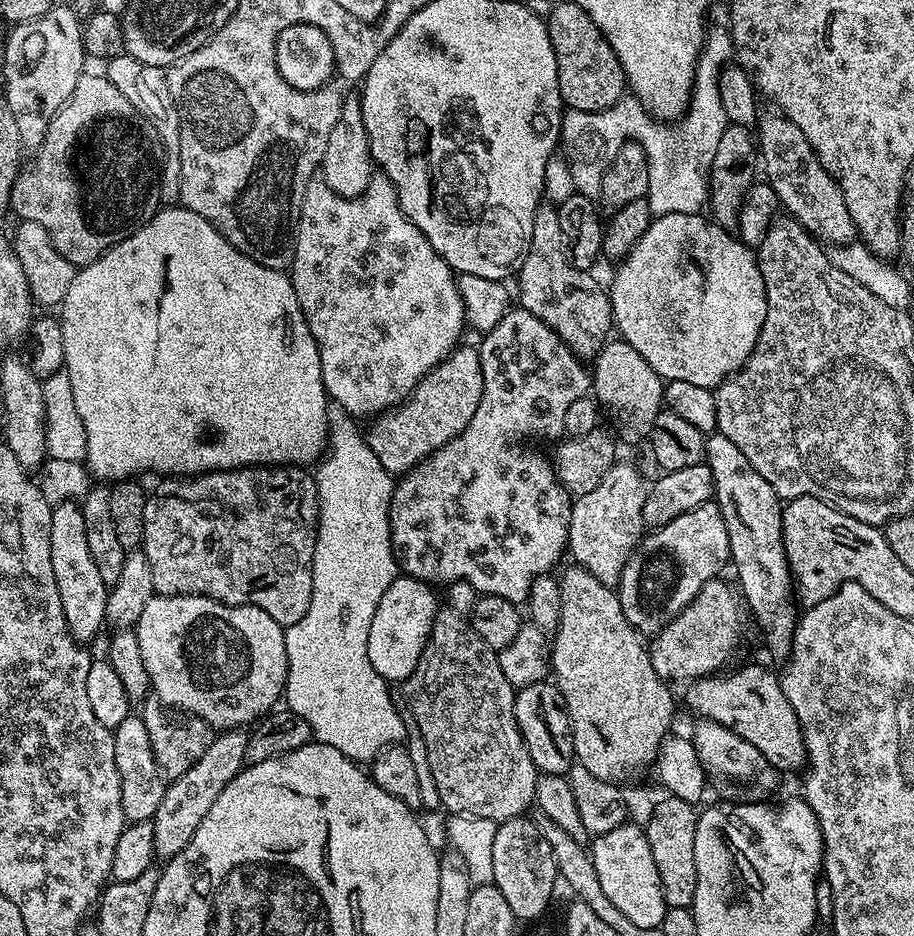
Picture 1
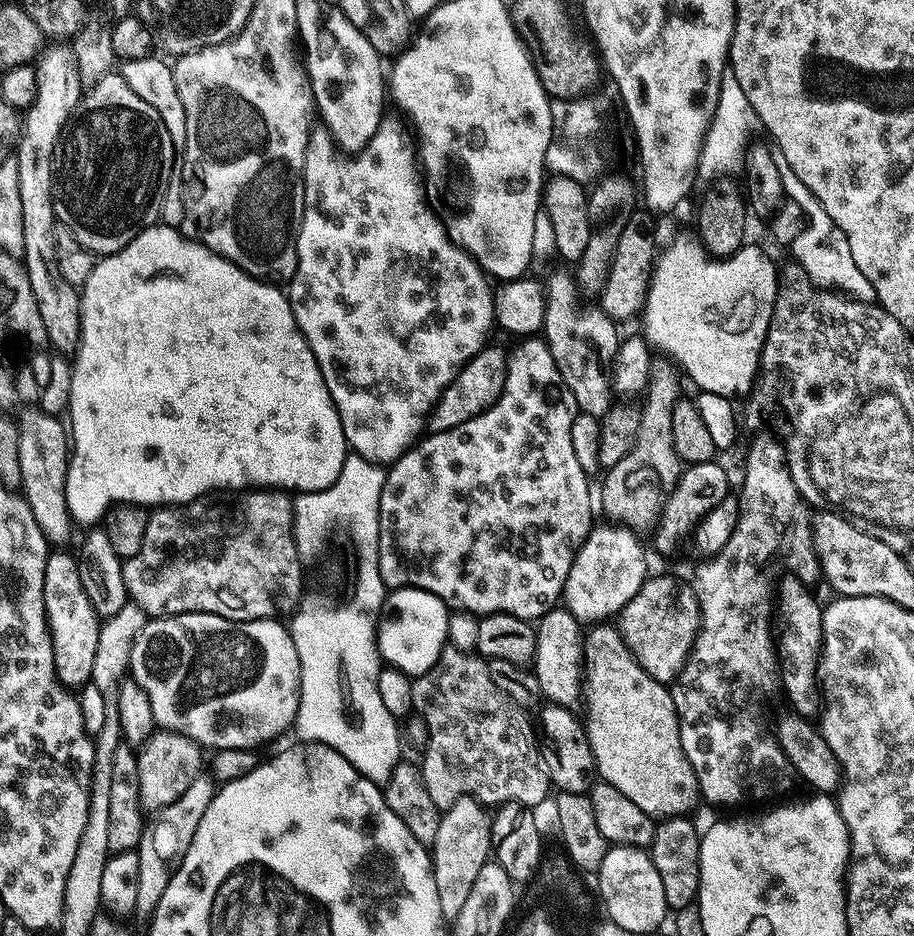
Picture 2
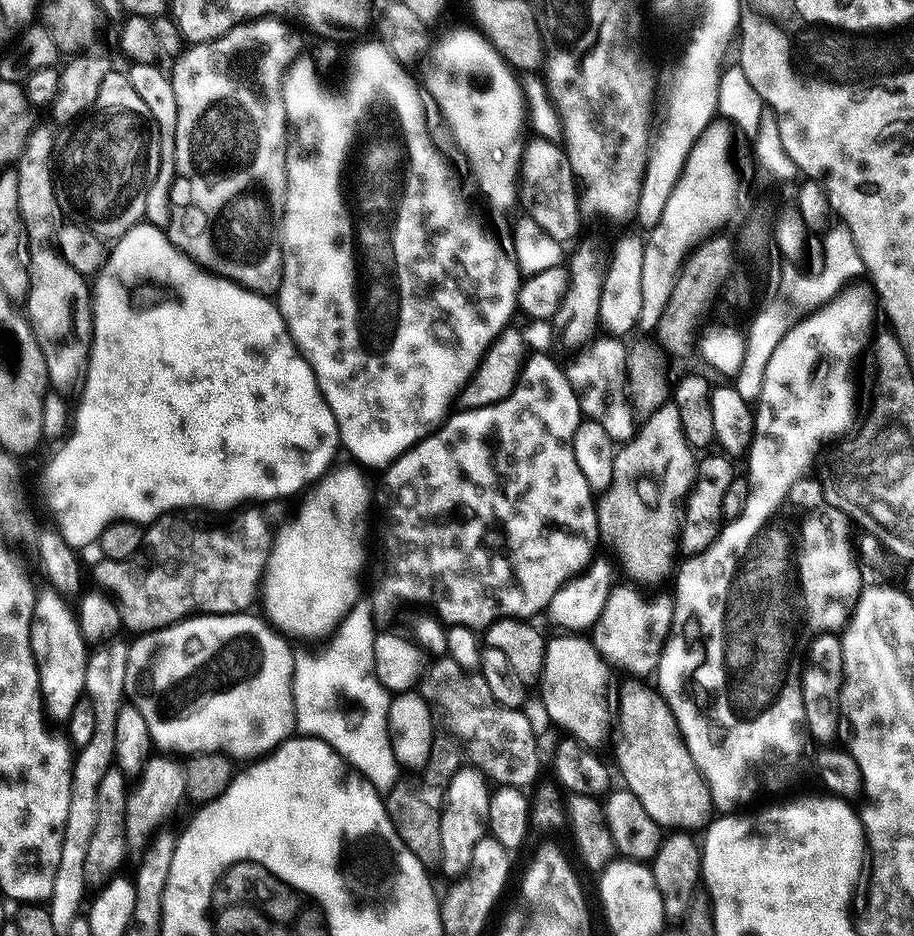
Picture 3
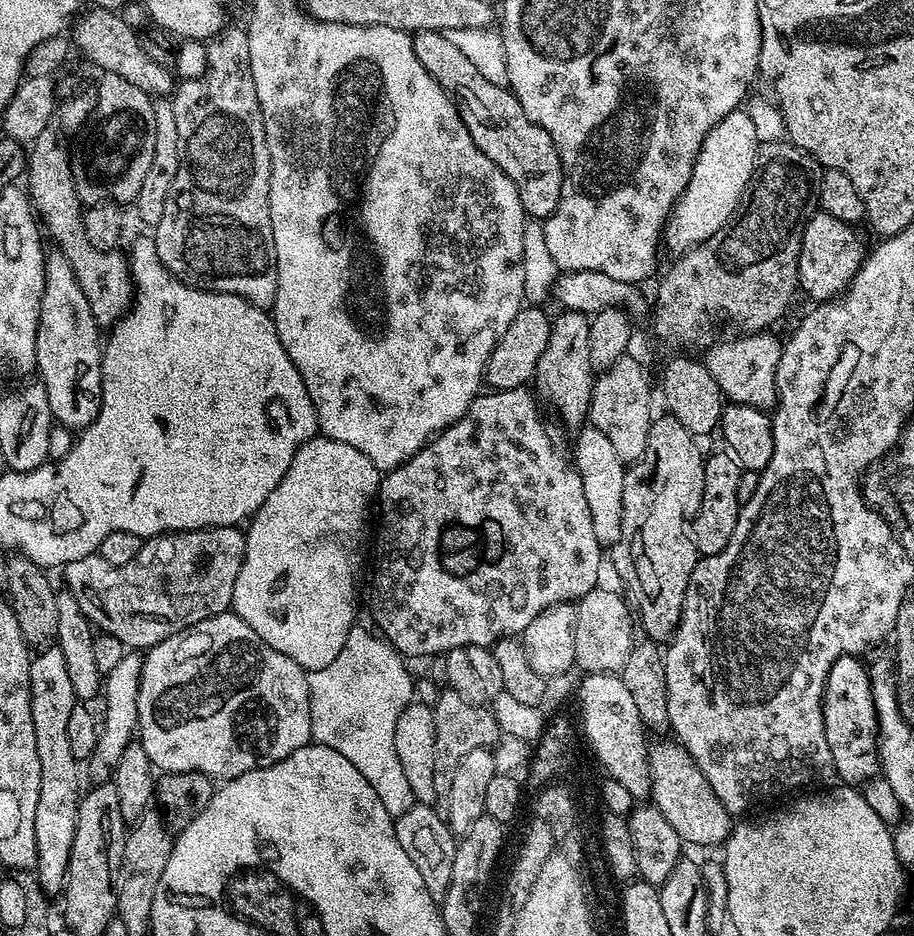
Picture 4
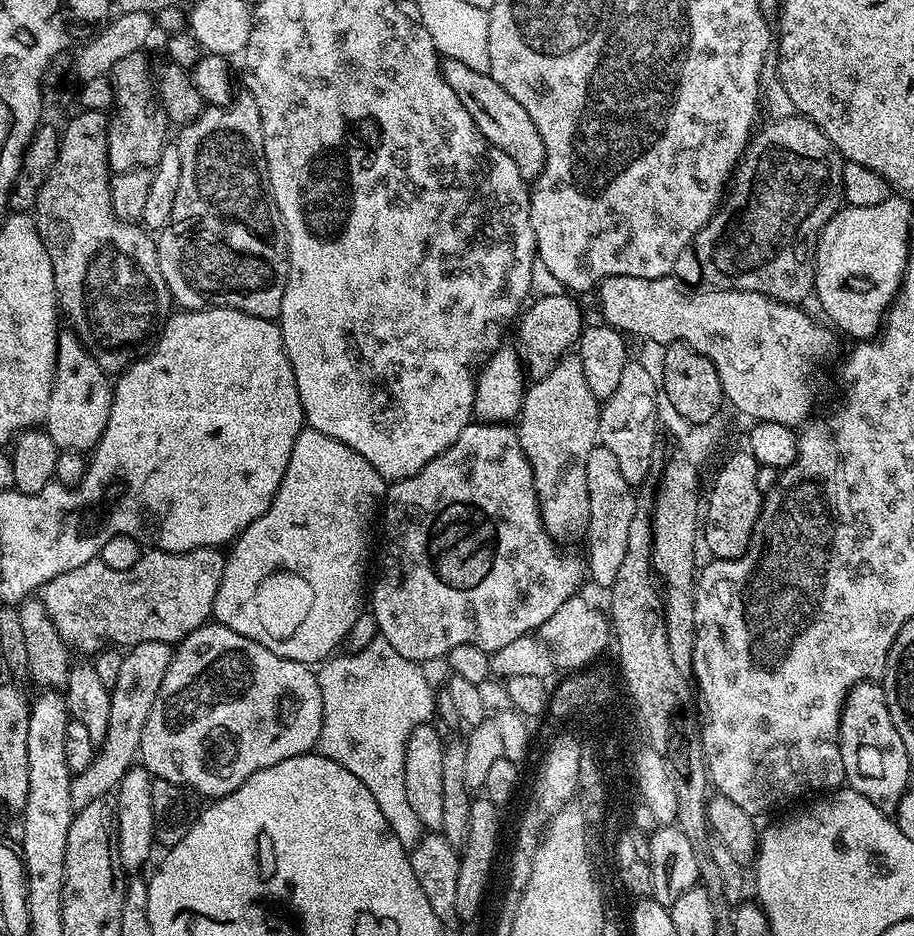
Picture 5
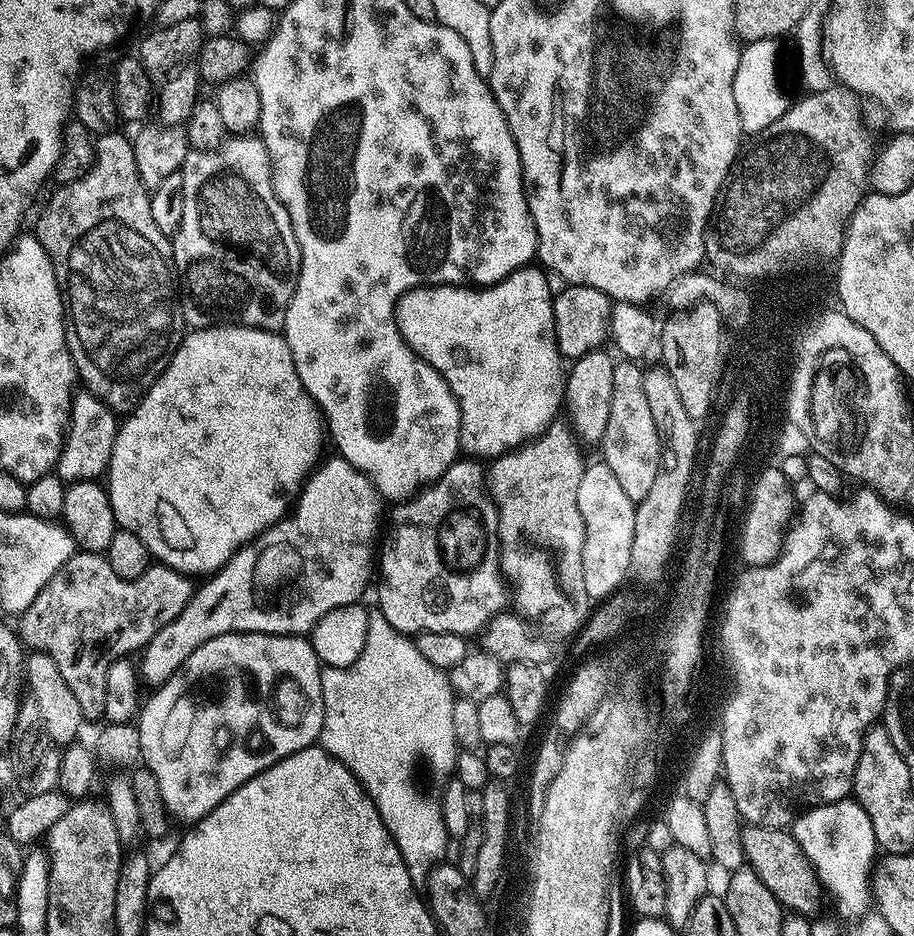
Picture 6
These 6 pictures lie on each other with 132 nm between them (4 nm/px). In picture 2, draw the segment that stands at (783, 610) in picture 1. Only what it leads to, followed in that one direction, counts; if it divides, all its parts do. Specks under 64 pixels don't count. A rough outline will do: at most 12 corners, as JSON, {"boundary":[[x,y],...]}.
{"boundary":[[788,574],[782,692],[797,716],[822,707],[822,604]]}

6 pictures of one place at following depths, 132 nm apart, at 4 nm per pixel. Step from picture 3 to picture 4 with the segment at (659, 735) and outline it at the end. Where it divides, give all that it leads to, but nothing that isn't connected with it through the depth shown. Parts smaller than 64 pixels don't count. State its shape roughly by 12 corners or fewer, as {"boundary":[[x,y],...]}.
{"boundary":[[683,744],[648,749],[651,801],[688,844],[734,820]]}

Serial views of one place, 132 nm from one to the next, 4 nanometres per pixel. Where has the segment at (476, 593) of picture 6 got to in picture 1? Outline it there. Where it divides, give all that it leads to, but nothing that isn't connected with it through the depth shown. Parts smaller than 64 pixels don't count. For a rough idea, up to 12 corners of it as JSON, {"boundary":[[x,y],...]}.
{"boundary":[[513,307],[478,347],[466,430],[399,477],[415,579],[520,606],[573,505],[520,443],[564,432],[590,372]]}

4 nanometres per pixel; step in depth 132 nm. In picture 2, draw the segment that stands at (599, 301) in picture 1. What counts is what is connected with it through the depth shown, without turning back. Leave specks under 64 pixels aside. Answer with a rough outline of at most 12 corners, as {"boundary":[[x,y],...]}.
{"boundary":[[571,271],[544,284],[542,336],[577,409],[614,404],[622,336],[603,308],[580,308]]}

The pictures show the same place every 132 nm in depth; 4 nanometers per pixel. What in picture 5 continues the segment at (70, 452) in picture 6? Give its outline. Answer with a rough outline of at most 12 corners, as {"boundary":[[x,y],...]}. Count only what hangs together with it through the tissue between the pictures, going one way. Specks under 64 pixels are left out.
{"boundary":[[71,330],[56,338],[43,427],[57,449],[91,453],[114,384]]}

